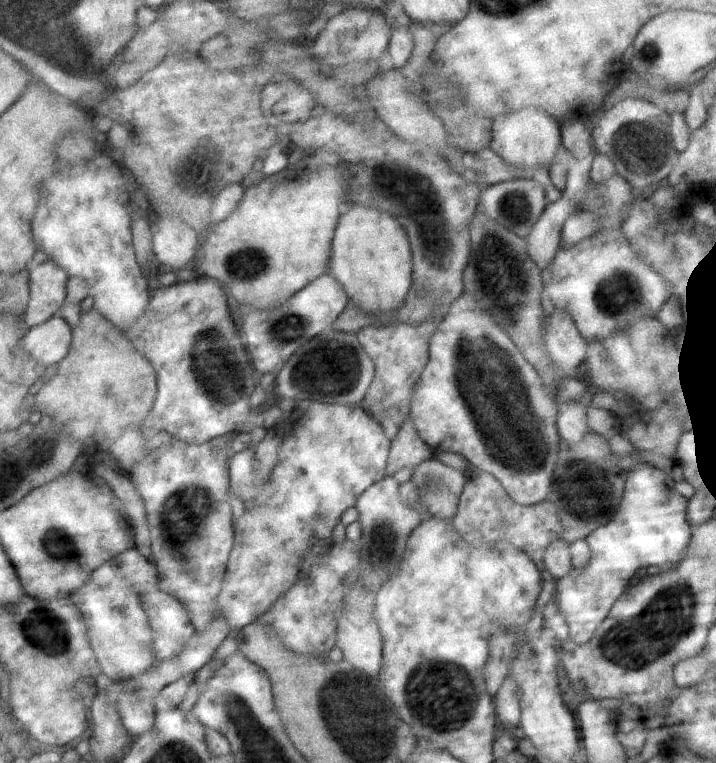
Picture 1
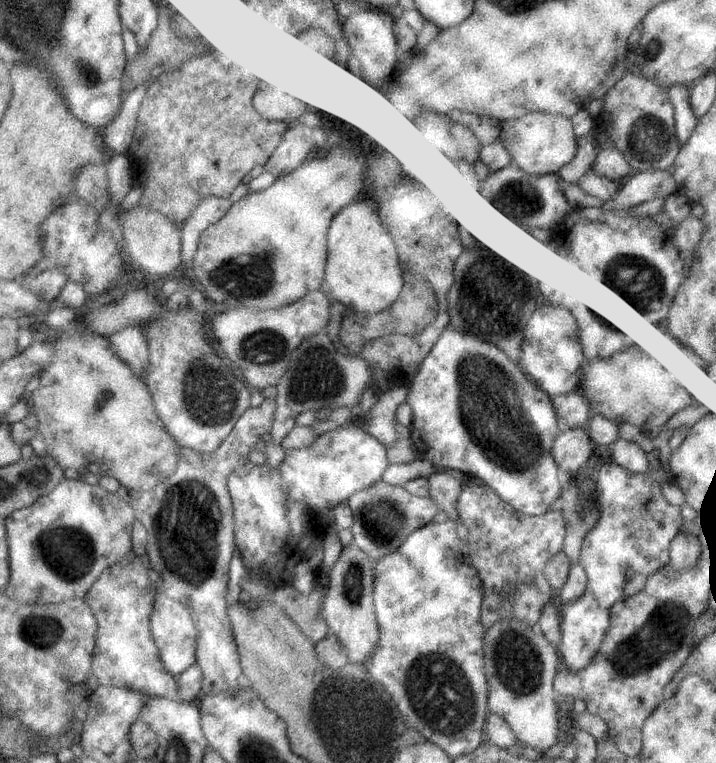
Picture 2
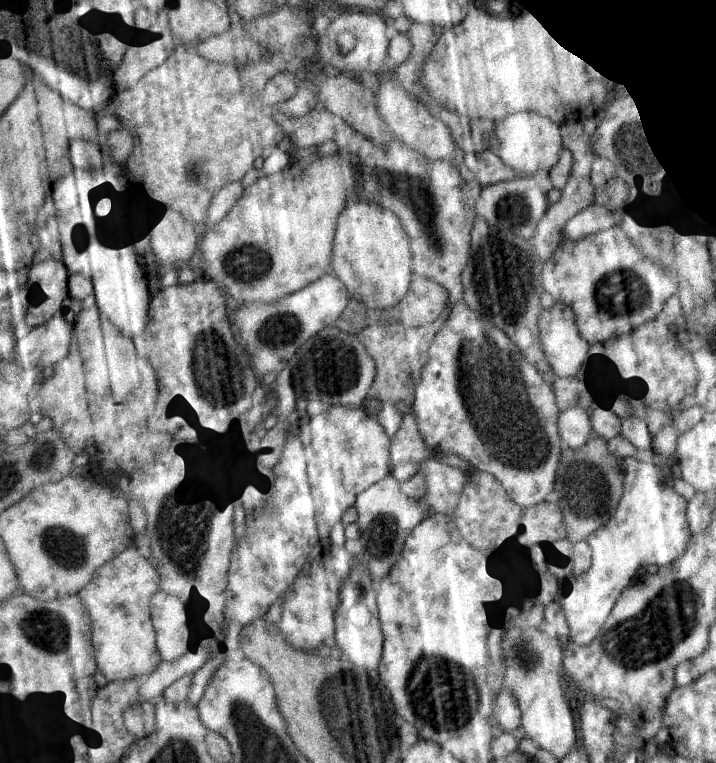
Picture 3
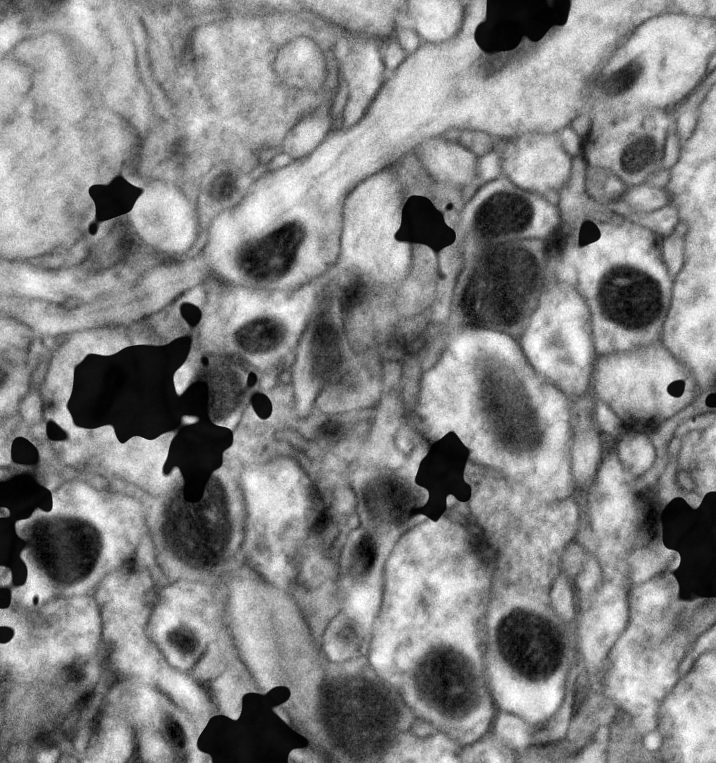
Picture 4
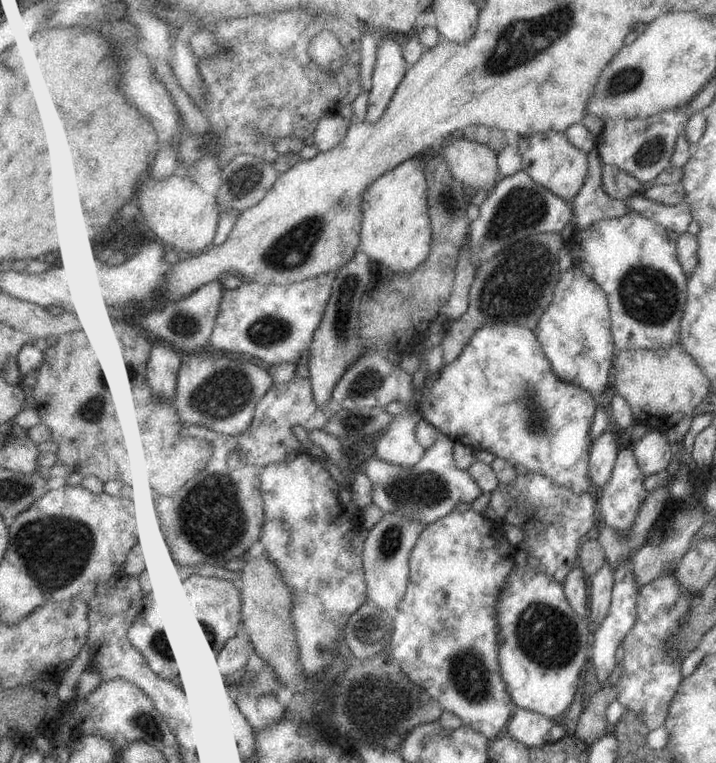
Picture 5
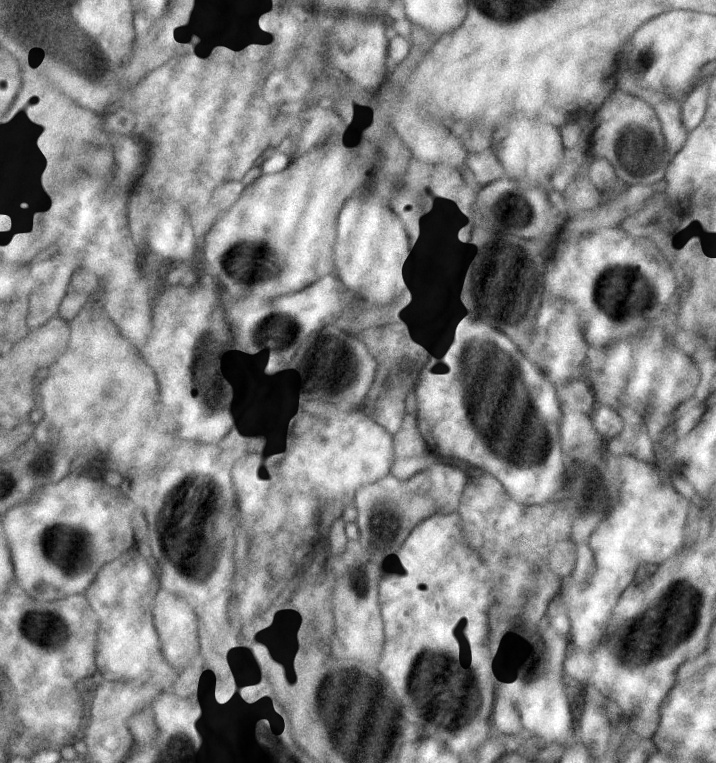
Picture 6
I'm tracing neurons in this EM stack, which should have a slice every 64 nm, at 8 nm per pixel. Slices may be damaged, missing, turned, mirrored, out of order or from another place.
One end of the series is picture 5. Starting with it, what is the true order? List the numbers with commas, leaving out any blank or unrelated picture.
5, 4, 2, 6, 3, 1

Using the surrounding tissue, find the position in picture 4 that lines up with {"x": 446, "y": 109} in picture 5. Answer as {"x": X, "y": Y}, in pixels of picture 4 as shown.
{"x": 428, "y": 114}

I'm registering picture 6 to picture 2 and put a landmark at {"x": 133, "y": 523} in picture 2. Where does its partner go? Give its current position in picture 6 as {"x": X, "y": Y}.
{"x": 136, "y": 519}

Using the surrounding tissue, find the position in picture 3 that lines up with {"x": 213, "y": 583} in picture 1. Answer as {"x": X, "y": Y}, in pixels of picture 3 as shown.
{"x": 213, "y": 583}

